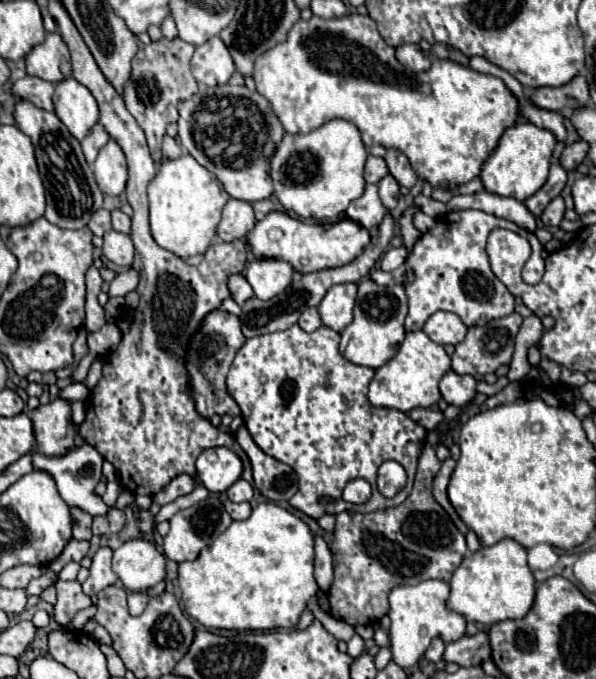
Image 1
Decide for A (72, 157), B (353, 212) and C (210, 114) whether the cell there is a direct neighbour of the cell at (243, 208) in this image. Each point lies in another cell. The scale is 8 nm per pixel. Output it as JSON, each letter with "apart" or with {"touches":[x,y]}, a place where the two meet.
{"A":"apart","B":"apart","C":{"touches":[241,199]}}

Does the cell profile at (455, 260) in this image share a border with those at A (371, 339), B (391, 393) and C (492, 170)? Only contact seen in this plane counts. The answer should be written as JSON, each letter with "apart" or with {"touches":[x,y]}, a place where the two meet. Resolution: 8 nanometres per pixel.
{"A":{"touches":[405,295]},"B":{"touches":[414,330]},"C":"apart"}

